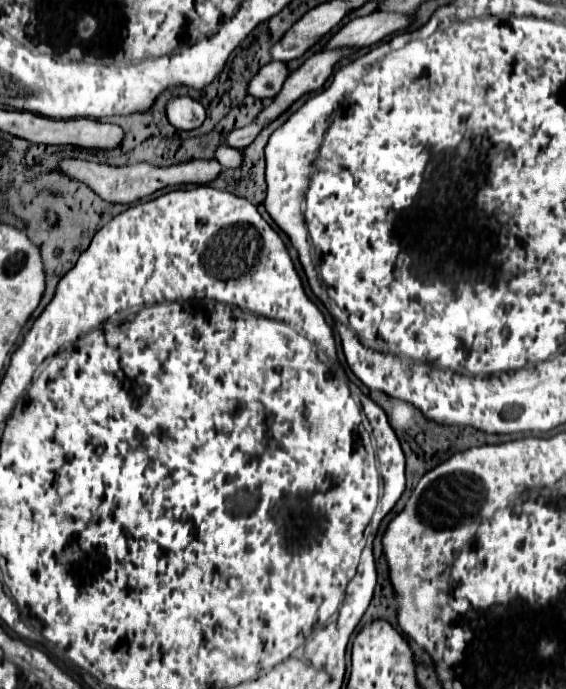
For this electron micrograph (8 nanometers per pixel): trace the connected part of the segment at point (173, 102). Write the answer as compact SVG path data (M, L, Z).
M174 94L166 102L166 116L168 116L168 122L174 128L178 128L178 130L194 130L194 128L198 128L204 122L206 110L192 96Z

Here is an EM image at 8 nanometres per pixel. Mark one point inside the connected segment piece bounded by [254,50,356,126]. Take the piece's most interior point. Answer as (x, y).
(310, 76)

